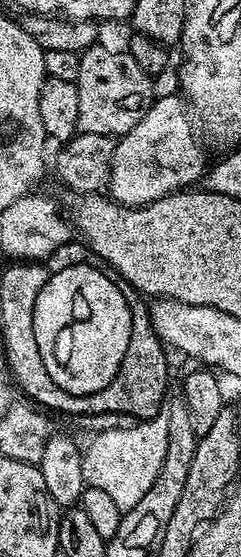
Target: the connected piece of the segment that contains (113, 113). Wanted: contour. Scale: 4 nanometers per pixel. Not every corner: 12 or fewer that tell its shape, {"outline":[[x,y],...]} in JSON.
{"outline":[[95,45],[80,55],[77,132],[125,135],[153,76]]}

